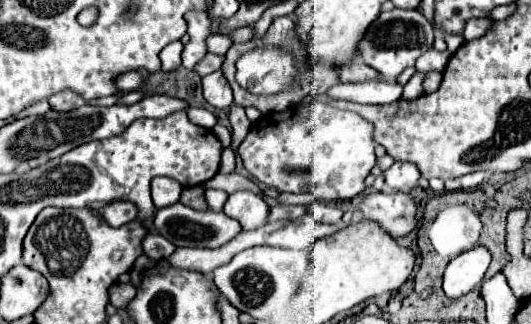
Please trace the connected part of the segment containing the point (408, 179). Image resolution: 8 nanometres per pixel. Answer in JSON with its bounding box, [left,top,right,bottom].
[383,161,421,193]

